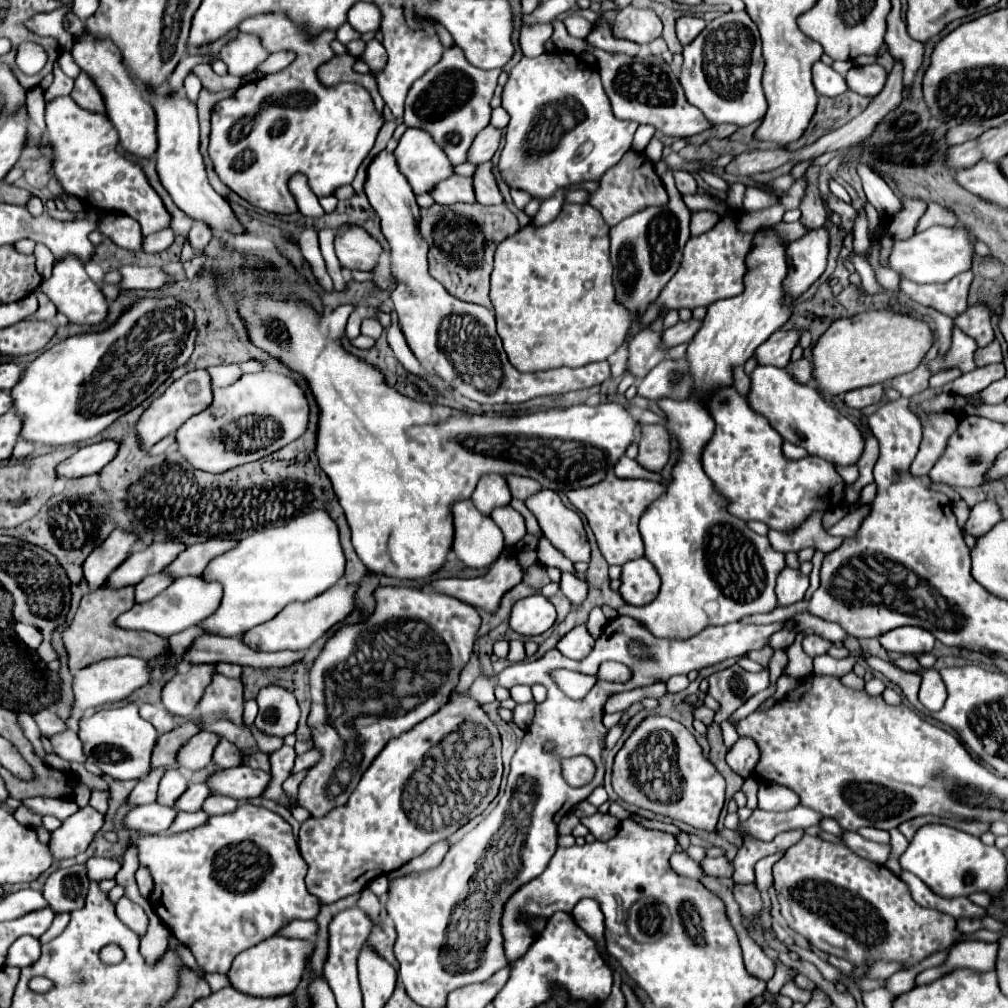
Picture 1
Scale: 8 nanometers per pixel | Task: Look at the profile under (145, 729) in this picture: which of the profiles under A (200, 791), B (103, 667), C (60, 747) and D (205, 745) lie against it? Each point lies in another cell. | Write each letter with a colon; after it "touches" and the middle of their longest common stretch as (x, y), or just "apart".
A: apart
B: touches (92, 711)
C: touches (82, 747)
D: apart

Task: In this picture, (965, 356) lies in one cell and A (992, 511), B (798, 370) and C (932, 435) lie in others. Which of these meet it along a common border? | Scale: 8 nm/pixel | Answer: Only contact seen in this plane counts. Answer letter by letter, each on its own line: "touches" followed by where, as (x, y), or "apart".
A: apart
B: apart
C: apart

